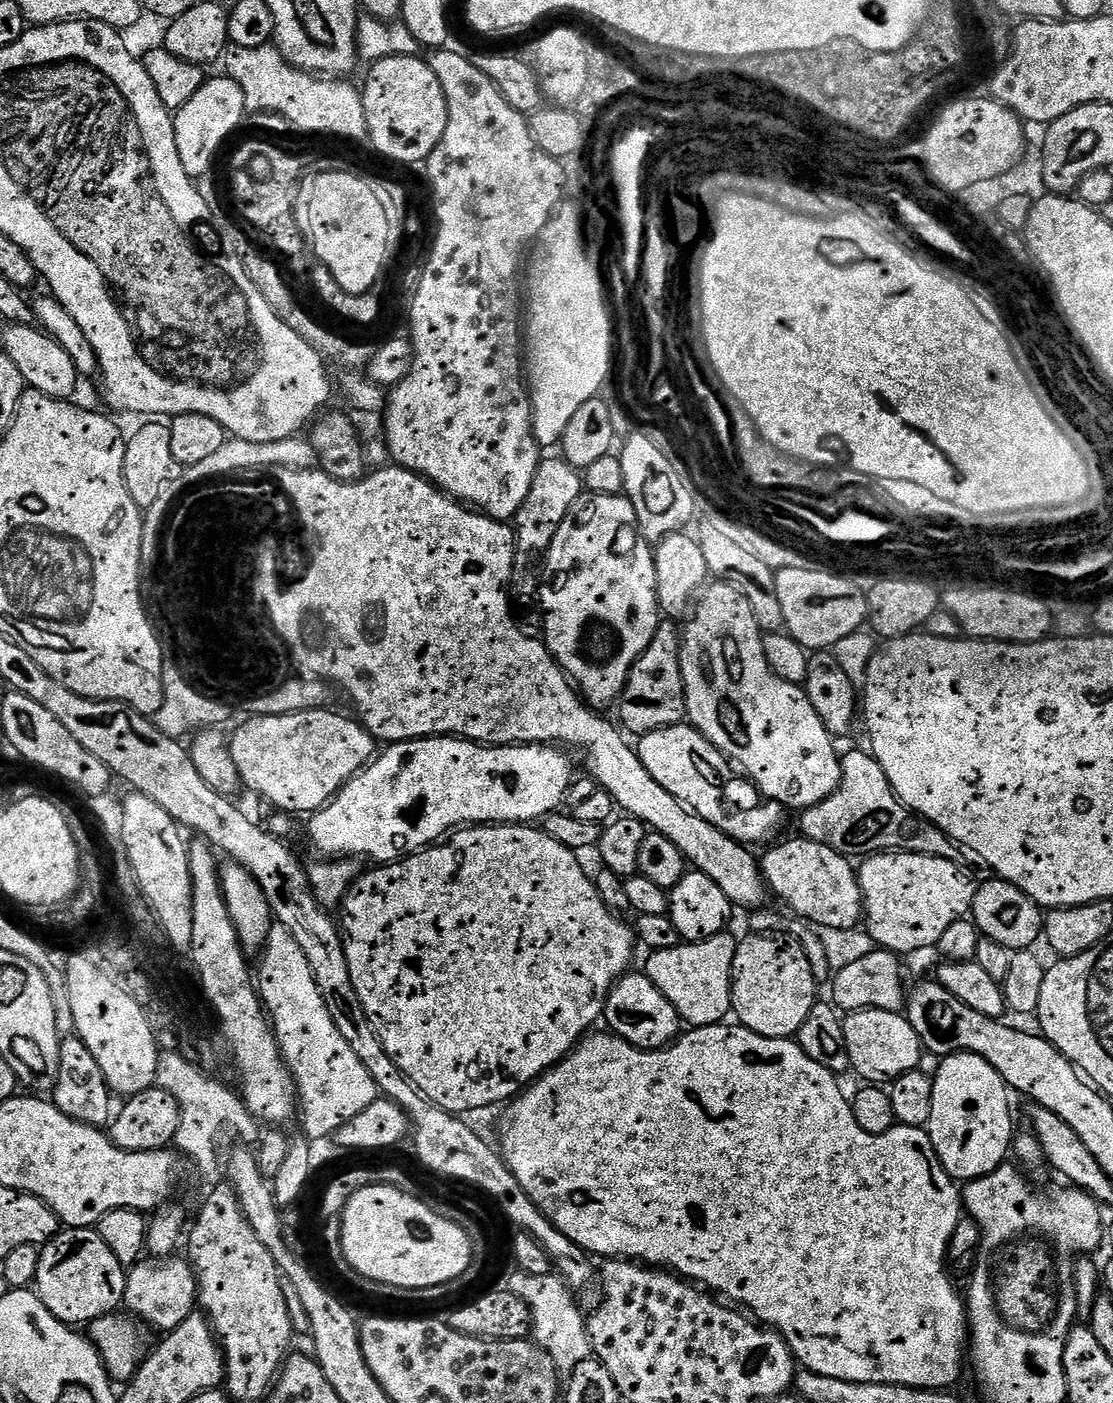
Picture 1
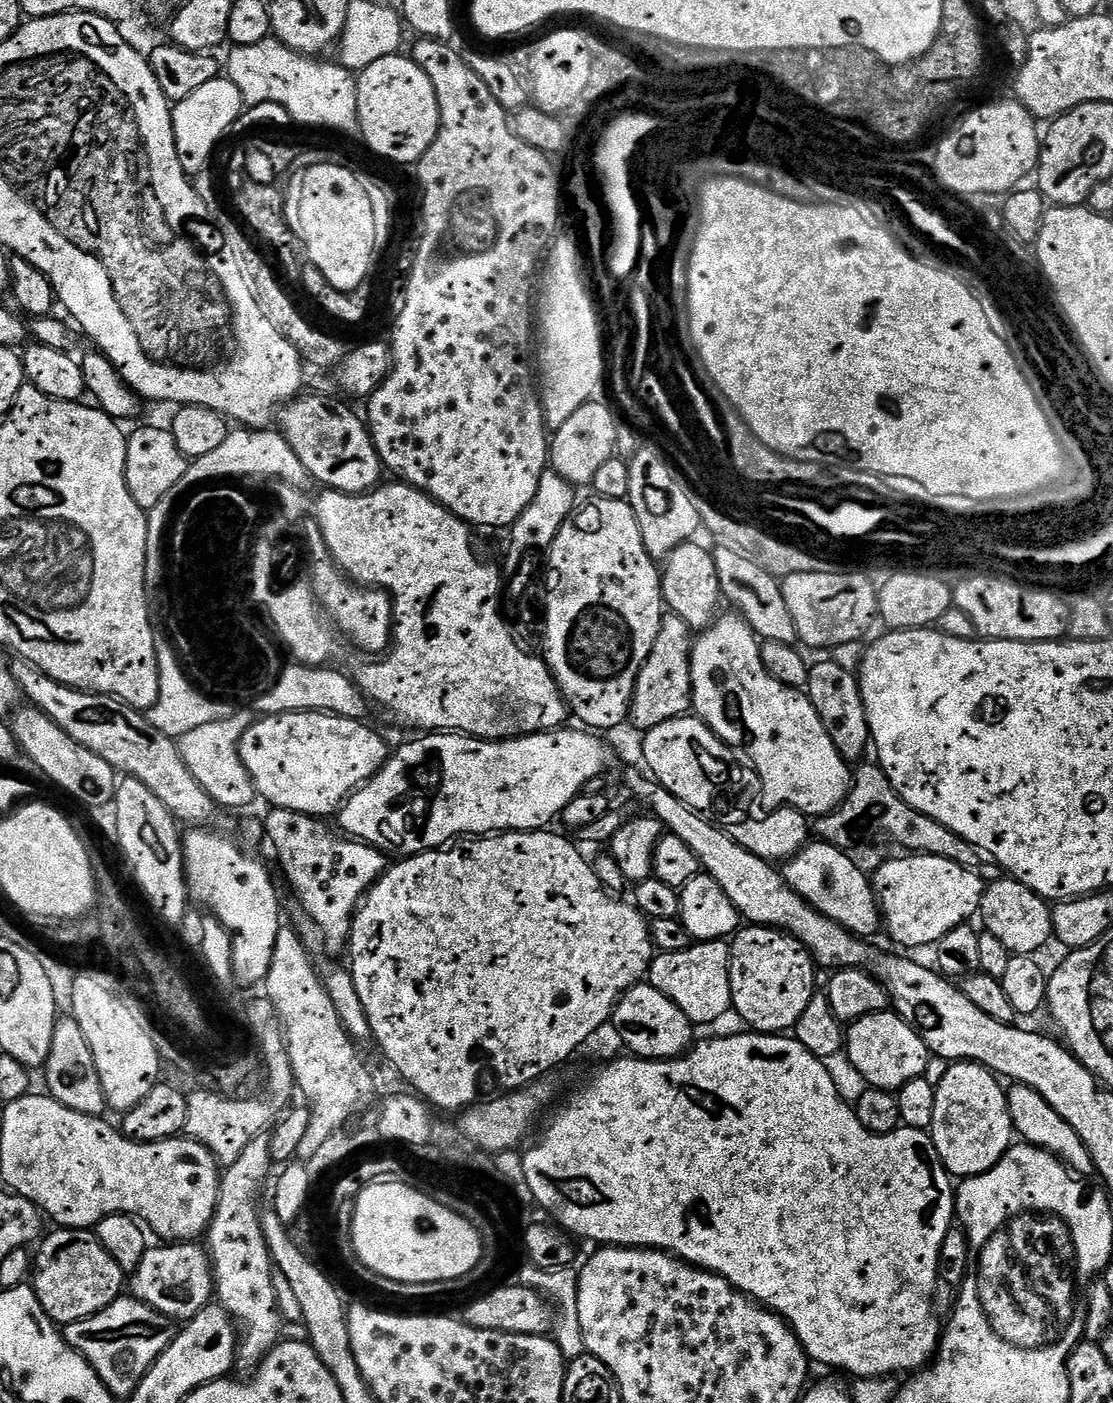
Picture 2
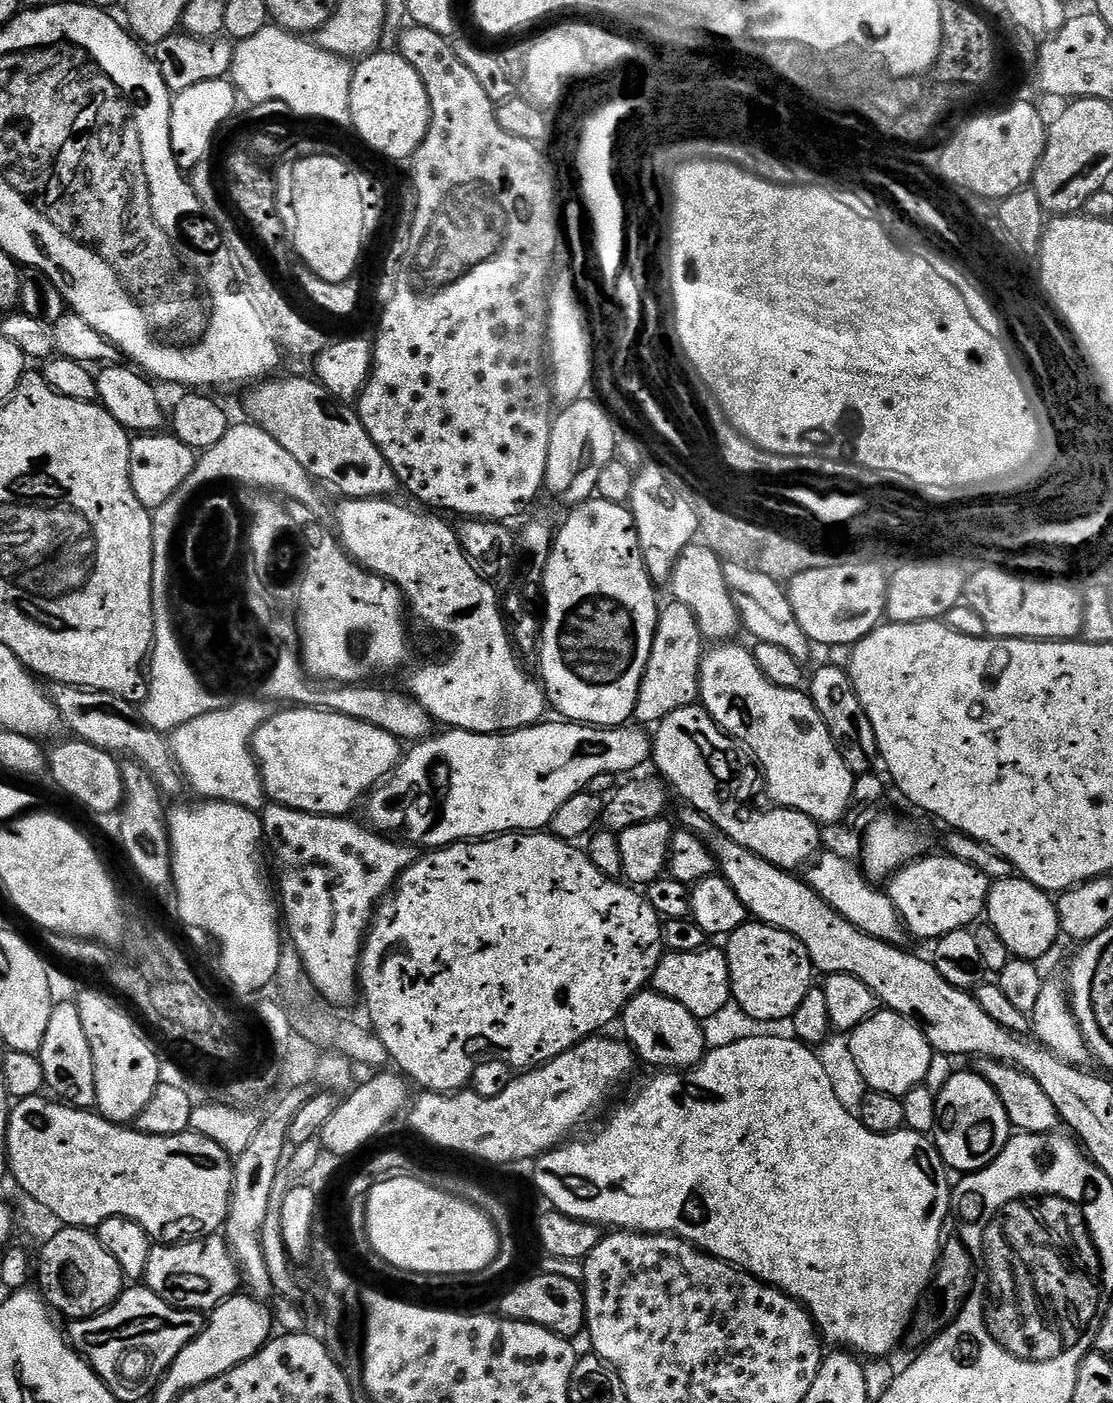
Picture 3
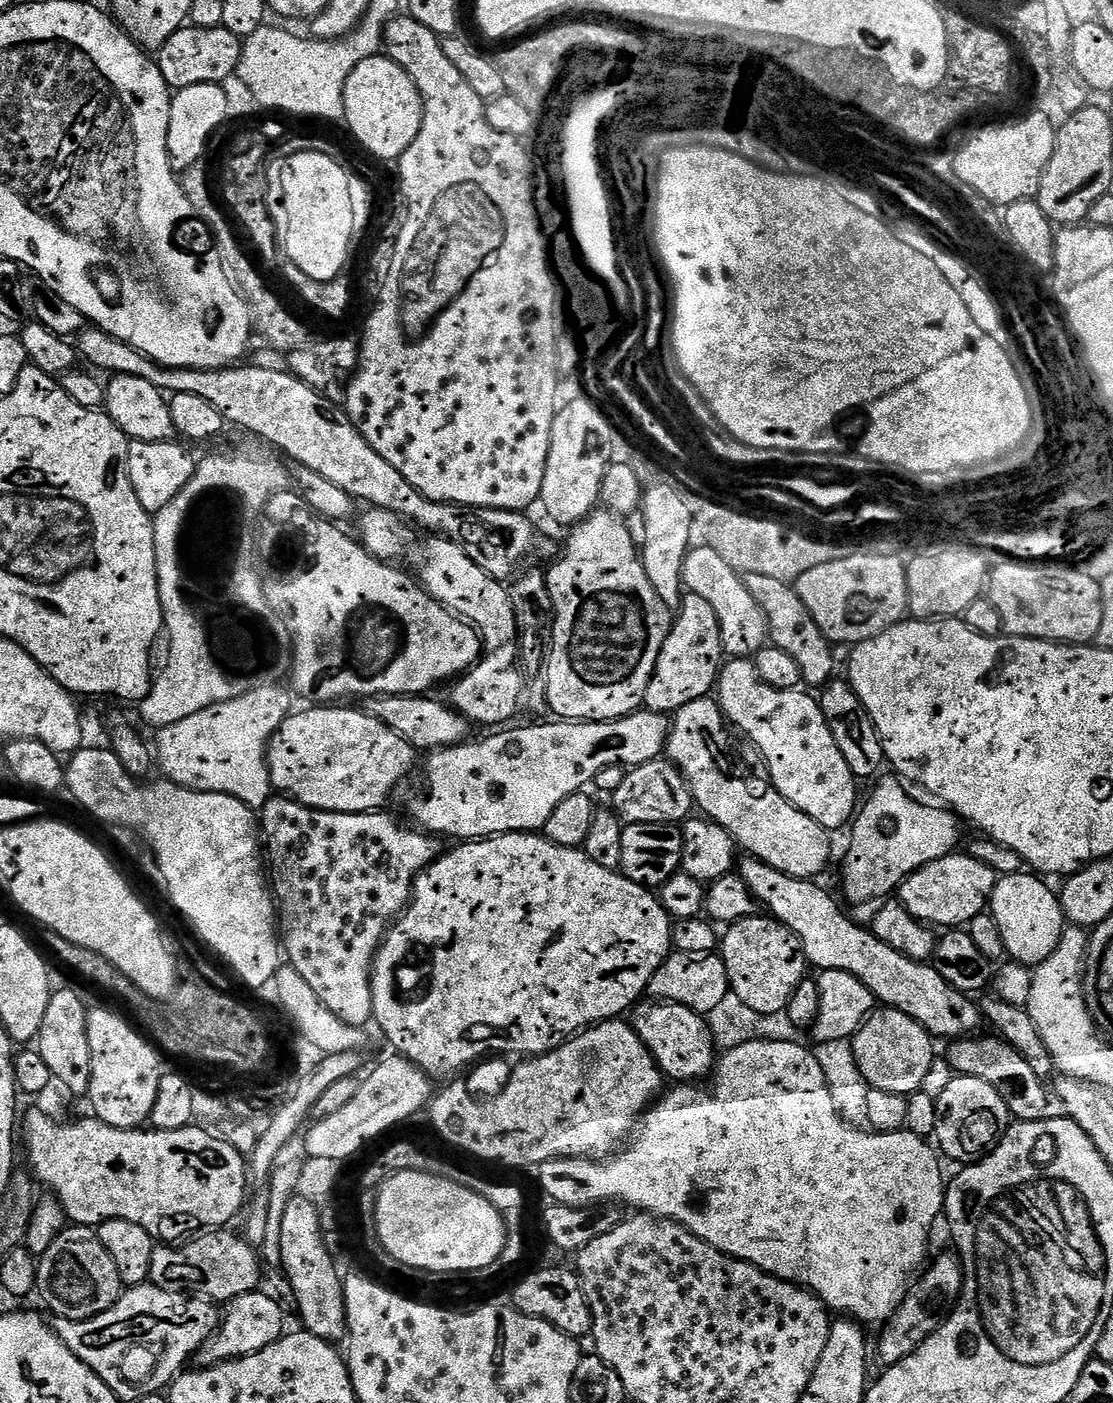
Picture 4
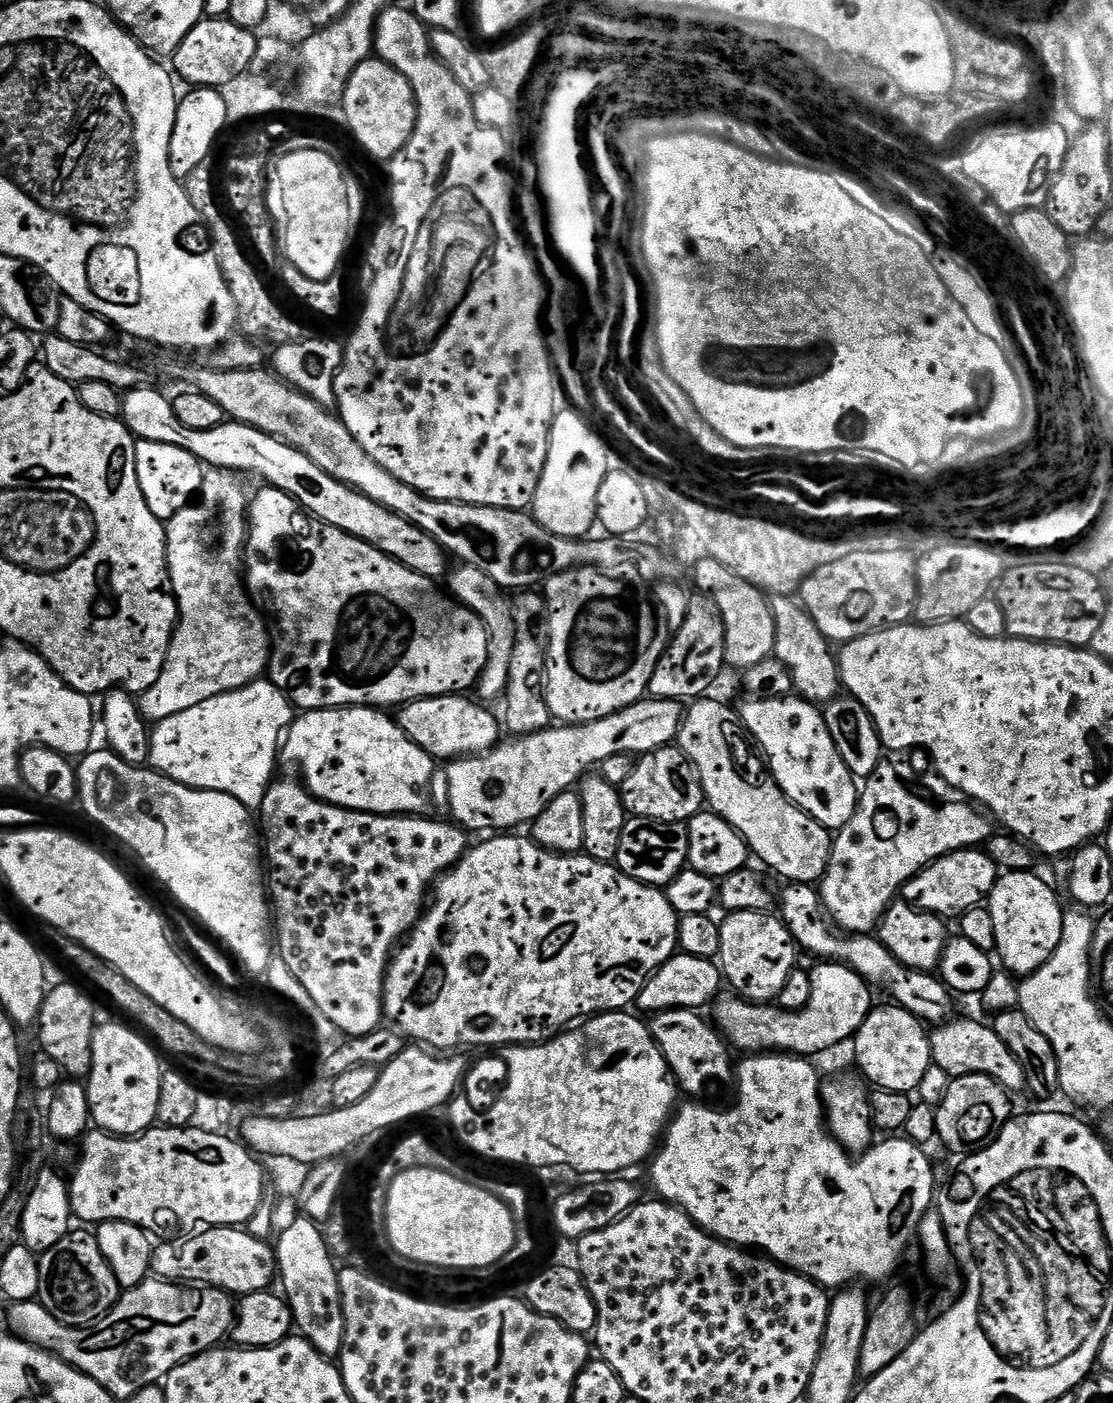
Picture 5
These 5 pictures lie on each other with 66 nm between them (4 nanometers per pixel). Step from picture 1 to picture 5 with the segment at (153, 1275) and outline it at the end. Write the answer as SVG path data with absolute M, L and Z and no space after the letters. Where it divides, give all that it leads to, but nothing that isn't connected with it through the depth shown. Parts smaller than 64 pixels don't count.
M229 1226L227 1228L203 1229L188 1239L184 1244L180 1242L162 1242L153 1249L152 1272L157 1279L170 1281L172 1283L199 1284L207 1287L220 1288L234 1295L248 1295L250 1293L262 1292L271 1287L271 1280L275 1279L277 1273L275 1249L244 1232L245 1229Z

